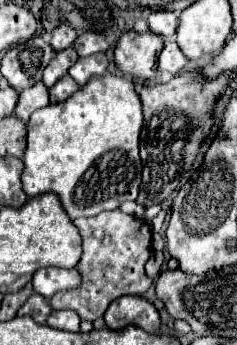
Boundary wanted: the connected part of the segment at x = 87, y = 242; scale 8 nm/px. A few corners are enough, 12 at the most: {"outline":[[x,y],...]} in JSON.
{"outline":[[118,209],[74,219],[80,287],[50,299],[94,321],[144,273],[150,225]]}

